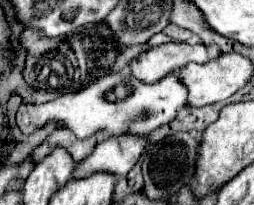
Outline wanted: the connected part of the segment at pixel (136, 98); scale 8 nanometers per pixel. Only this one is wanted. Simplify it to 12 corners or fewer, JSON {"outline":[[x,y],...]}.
{"outline":[[110,73],[42,105],[22,105],[32,133],[48,121],[86,139],[148,135],[188,103],[170,73],[156,83]]}

